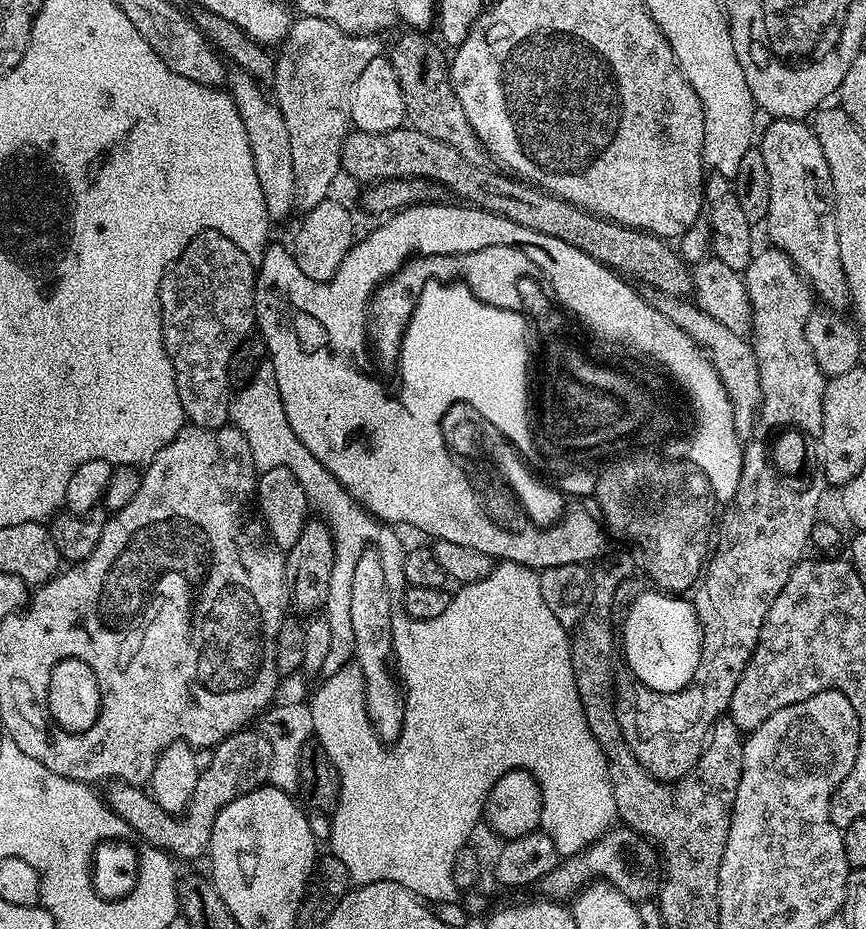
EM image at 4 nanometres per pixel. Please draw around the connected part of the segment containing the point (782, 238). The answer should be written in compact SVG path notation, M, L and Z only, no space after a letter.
M777 120L763 132L758 140L762 158L766 158L766 174L770 174L770 210L766 221L767 239L771 247L782 250L794 262L800 275L812 287L815 299L832 310L847 309L850 304L846 270L842 266L842 254L838 250L836 229L836 201L832 195L830 166L822 154L822 146L816 133L804 120Z

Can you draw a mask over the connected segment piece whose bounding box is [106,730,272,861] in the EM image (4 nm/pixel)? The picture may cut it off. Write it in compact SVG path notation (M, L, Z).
M241 730L226 737L221 744L216 745L213 760L209 762L204 771L201 771L198 786L194 786L194 798L186 813L186 818L184 818L188 820L177 818L173 813L162 810L162 806L158 806L158 802L152 799L151 795L143 787L134 784L109 783L107 785L108 796L106 792L106 803L112 811L118 813L125 820L137 837L141 836L144 839L143 843L145 845L161 848L164 852L179 858L181 861L183 861L182 859L196 860L200 855L205 855L208 852L214 818L218 818L222 806L230 806L230 802L234 802L234 798L238 798L242 794L250 794L255 788L263 788L269 783L271 760L270 742L259 730Z

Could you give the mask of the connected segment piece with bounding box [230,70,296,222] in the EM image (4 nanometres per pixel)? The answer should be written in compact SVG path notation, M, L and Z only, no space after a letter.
M236 70L230 76L230 95L246 126L250 138L250 152L254 154L254 168L258 170L258 182L262 186L262 198L266 202L269 221L284 220L296 208L294 190L294 158L290 155L290 130L286 130L286 118L280 105L271 95L264 93L265 85L250 73Z

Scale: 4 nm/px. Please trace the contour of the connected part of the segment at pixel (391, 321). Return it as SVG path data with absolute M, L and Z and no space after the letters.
M510 244L506 246L486 246L482 250L470 251L464 255L417 255L405 262L395 274L388 277L372 298L370 316L373 321L384 320L384 329L381 332L373 331L370 336L374 345L374 352L380 355L384 366L391 365L396 349L396 331L398 317L396 308L404 312L408 308L408 300L413 300L426 278L438 278L444 283L459 280L467 284L480 300L490 306L498 306L506 310L514 310L519 315L539 317L535 327L543 329L543 335L550 338L556 332L549 320L560 320L566 316L562 305L556 305L550 297L550 282L542 270L538 270L534 262L526 257L524 251Z

